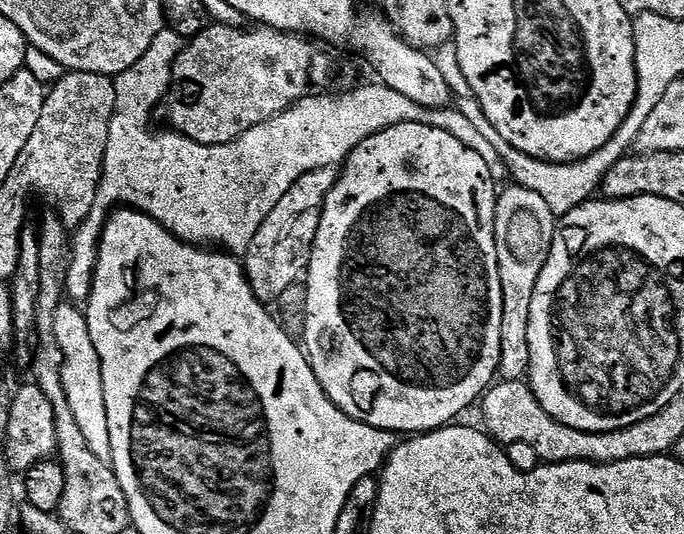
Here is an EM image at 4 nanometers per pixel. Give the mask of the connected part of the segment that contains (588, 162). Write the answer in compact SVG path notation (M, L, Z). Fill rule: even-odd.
M505 151L504 164L508 172L513 176L515 183L522 188L529 188L538 197L556 218L570 214L579 204L585 203L597 189L600 179L613 161L602 156L593 154L584 157L583 160L574 160L570 164L550 164L547 160L533 160L530 156L524 156L521 152Z

